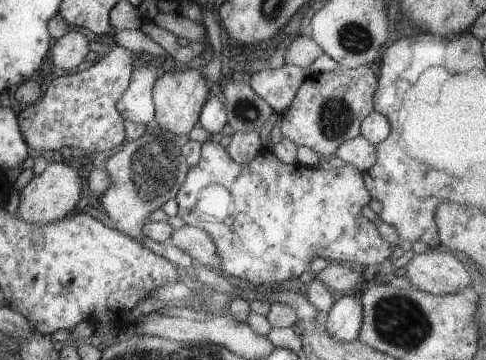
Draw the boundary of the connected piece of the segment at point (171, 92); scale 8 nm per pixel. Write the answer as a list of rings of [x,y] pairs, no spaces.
[[[187,67],[180,71],[167,71],[155,81],[153,87],[153,102],[155,119],[162,129],[178,135],[190,133],[196,127],[201,114],[202,106],[209,98],[209,89],[206,86],[201,69]]]

